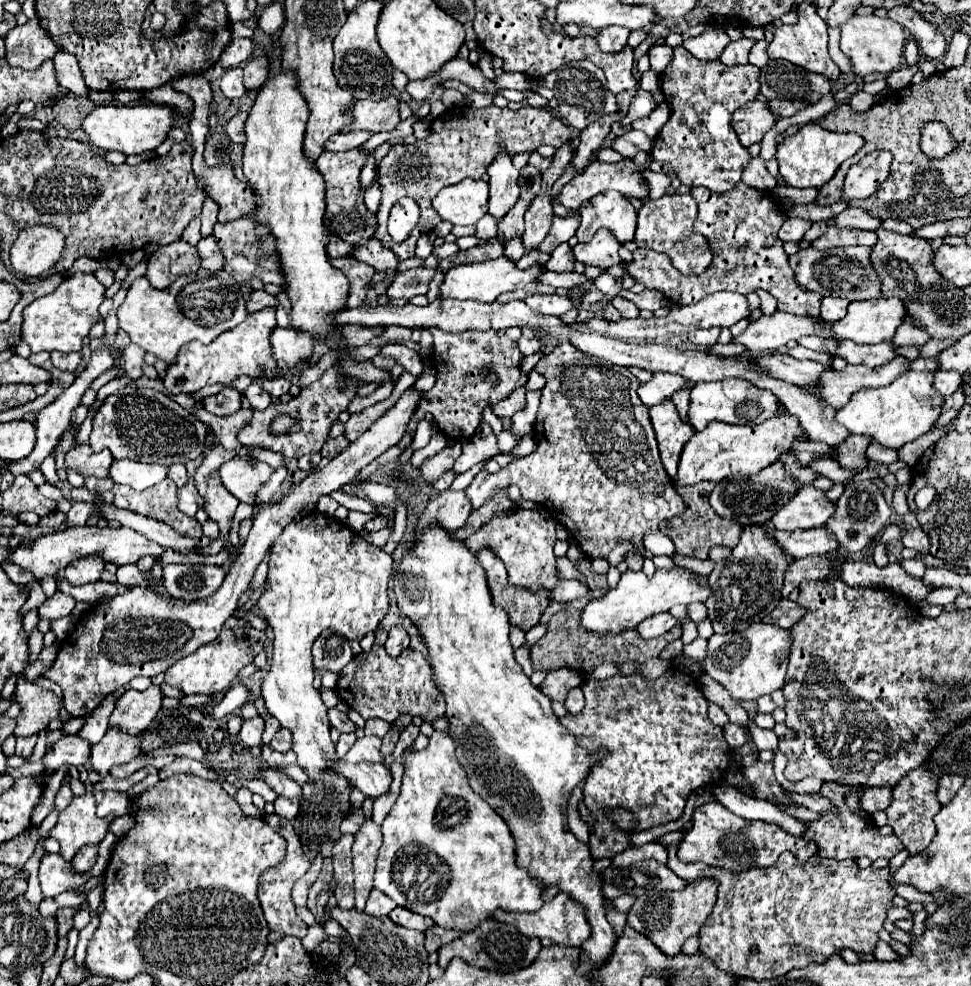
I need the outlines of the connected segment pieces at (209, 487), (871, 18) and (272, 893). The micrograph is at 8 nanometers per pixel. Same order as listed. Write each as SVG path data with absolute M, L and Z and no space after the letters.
M221 445L213 447L213 451L203 459L203 465L197 469L195 473L195 483L197 483L197 489L201 493L201 497L205 499L205 513L209 515L209 519L213 519L217 525L219 525L219 531L221 531L221 539L223 539L223 551L227 551L229 559L235 559L237 555L237 547L231 545L229 541L229 531L231 531L231 525L233 525L233 515L235 515L235 509L239 505L237 499L233 499L233 495L229 491L225 491L221 479L217 477L217 469L233 459L233 451L227 451L223 449Z
M853 15L847 23L841 25L841 51L851 59L855 73L859 77L873 73L873 71L893 73L893 71L901 69L905 41L907 41L907 37L905 37L903 27L889 17L881 19L877 15L867 15L867 17Z
M283 819L283 823L285 825L275 829L275 831L281 831L281 835L287 839L287 857L285 857L285 861L281 865L277 865L273 869L267 869L261 875L259 901L261 901L261 909L263 909L263 915L265 915L267 925L269 925L271 931L277 931L277 933L283 933L283 935L295 935L295 937L303 939L305 933L307 933L307 925L295 913L295 905L293 905L293 899L291 899L291 889L297 883L297 879L301 879L307 873L311 863L309 863L309 859L305 857L305 853L301 849L301 841L299 841L299 837L293 831L291 821Z

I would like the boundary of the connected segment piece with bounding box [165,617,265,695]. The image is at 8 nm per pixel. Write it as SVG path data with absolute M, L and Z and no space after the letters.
M229 617L219 633L219 637L203 647L199 647L195 653L179 659L165 671L165 683L181 689L185 695L199 693L199 695L219 695L229 689L237 673L253 663L257 653L263 649L265 633L253 629L245 619Z

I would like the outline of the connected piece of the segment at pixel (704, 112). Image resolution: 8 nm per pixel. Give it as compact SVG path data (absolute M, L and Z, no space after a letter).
M683 45L675 47L671 65L661 73L661 91L671 109L669 121L661 127L651 159L667 163L683 185L701 185L711 191L731 191L739 181L751 155L739 143L731 127L731 115L737 107L757 99L759 69L753 65L727 67L721 61L699 61Z

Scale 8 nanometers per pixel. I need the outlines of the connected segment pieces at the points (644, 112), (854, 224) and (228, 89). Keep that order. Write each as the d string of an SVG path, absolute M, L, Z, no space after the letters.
M639 89L637 95L633 97L633 101L631 101L631 107L629 107L627 115L625 115L623 121L621 121L621 127L623 127L623 129L631 129L631 123L633 123L635 119L647 117L655 107L657 107L657 103L655 103L653 95L651 95L649 91Z
M845 209L843 213L827 219L829 227L841 227L841 229L871 229L877 231L879 229L879 219L867 215L863 209Z
M231 67L231 69L225 71L225 75L221 79L221 91L229 99L239 99L239 97L245 95L245 87L243 87L243 67Z

